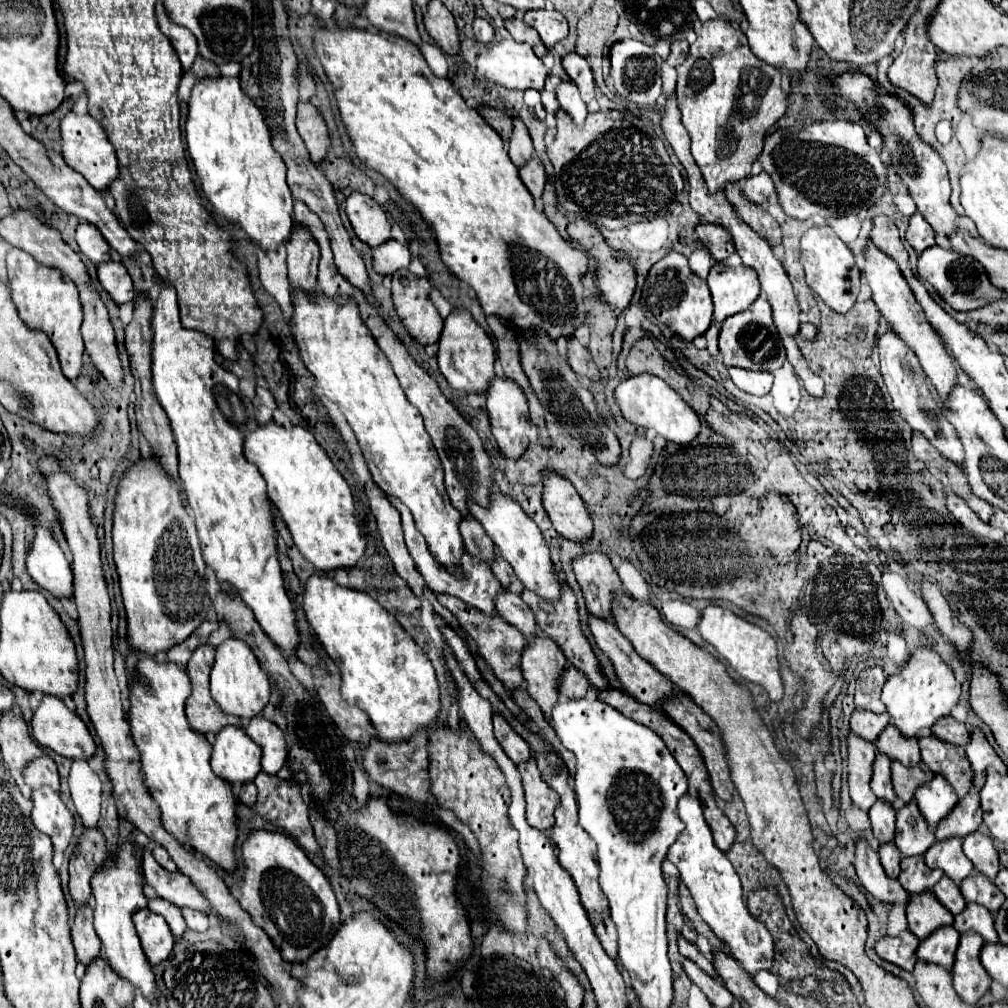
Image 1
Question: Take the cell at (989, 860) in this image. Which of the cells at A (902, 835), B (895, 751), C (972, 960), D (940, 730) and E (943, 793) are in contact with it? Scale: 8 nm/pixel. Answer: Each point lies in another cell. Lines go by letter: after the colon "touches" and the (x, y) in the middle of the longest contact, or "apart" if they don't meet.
A: apart
B: apart
C: apart
D: apart
E: apart

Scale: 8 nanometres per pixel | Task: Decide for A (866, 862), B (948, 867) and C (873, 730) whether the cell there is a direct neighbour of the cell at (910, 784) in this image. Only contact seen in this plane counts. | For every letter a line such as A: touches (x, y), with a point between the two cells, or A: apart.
A: apart
B: apart
C: apart

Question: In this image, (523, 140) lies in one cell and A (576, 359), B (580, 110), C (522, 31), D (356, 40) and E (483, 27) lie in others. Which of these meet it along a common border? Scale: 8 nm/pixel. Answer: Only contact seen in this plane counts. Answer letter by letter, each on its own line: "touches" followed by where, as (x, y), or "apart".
A: apart
B: apart
C: apart
D: touches (510, 157)
E: apart

